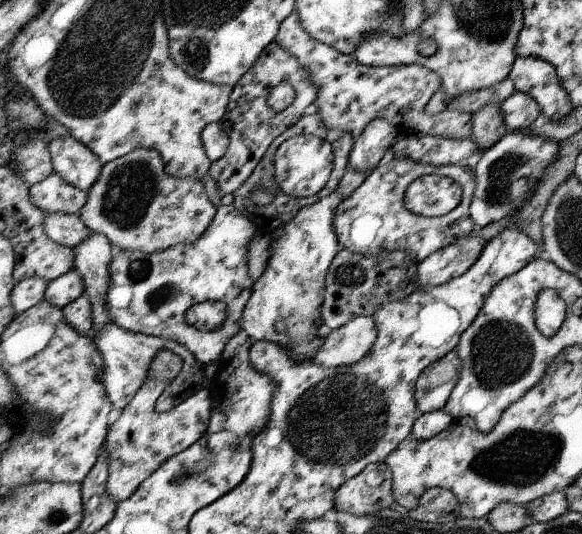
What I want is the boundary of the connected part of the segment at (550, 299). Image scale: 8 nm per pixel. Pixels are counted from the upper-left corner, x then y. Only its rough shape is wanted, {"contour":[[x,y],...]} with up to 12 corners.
{"contour":[[557,291],[537,299],[536,325],[552,338],[565,322],[565,302]]}

